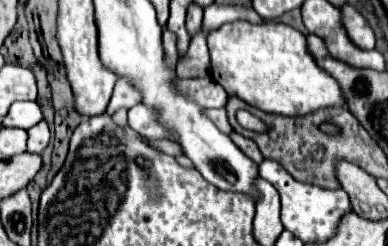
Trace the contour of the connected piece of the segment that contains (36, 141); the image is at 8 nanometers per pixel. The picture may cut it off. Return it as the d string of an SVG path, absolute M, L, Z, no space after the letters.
M42 120L34 128L28 130L28 148L26 150L40 154L46 148L48 140L50 140L50 130L48 130L48 124Z

